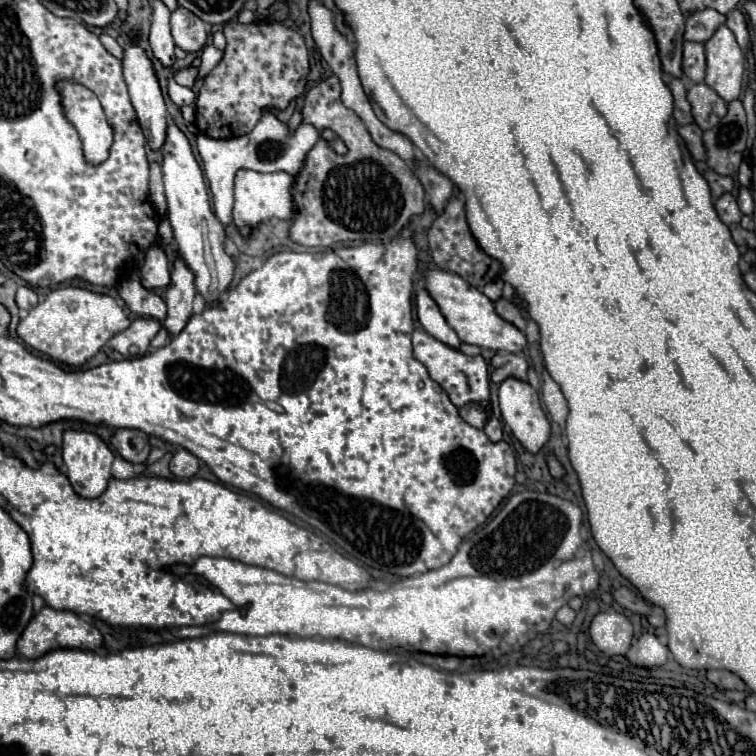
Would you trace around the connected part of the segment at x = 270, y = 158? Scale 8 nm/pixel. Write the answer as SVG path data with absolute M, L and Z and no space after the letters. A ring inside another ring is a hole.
M265 112L261 122L245 136L229 138L229 140L213 140L209 136L197 136L197 150L203 162L205 178L209 180L209 188L213 192L213 208L217 218L227 226L231 224L231 210L233 210L233 178L235 172L247 168L255 172L291 172L297 174L303 166L303 160L311 146L317 142L319 132L309 126L301 124L295 134L289 134L287 126L279 122L273 114Z

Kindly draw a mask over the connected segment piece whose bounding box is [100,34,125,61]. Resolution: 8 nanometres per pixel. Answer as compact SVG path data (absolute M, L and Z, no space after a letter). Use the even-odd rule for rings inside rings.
M102 34L100 36L100 41L108 52L110 52L113 56L115 56L120 61L122 61L125 49L121 47L114 38Z

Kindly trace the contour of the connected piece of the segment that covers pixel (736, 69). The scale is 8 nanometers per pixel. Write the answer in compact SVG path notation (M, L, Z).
M719 26L711 40L705 42L707 76L705 84L725 102L739 98L745 74L745 56L727 26Z

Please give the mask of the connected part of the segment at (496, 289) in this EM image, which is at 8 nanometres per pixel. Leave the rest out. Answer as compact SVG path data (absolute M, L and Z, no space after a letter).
M497 280L497 282L487 284L487 286L483 288L483 294L485 294L491 302L495 302L495 300L501 298L501 290L503 290L503 280Z

